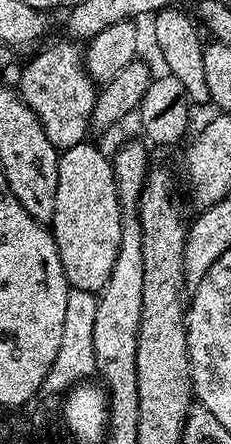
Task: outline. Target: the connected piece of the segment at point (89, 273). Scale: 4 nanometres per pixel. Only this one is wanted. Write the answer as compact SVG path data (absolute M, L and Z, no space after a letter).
M87 140L78 142L59 155L57 212L53 212L49 229L55 236L68 287L98 292L109 280L121 248L123 209L119 207L112 159L89 143Z

